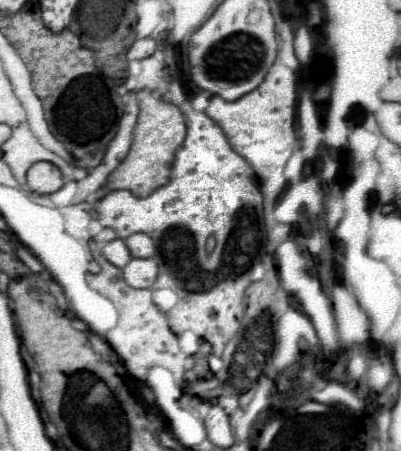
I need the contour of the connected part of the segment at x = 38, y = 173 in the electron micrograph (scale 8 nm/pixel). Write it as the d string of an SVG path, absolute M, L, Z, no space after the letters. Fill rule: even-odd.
M38 162L28 170L28 188L36 194L52 194L64 186L64 178L50 162Z

